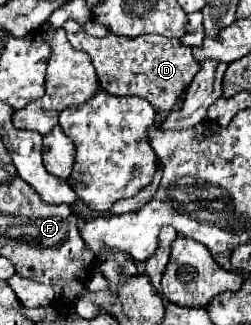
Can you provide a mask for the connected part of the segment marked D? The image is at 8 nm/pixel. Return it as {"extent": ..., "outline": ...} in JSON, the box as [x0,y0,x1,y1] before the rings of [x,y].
{"extent":[63,21,199,113],"outline":[[[67,21],[63,25],[69,43],[85,51],[97,71],[101,87],[107,87],[111,95],[139,95],[147,99],[159,113],[169,113],[181,99],[183,89],[191,83],[199,71],[199,63],[191,55],[191,47],[181,45],[179,39],[167,39],[163,35],[141,35],[139,39],[123,39],[107,33],[105,37],[91,37],[83,33],[81,25]]]}

